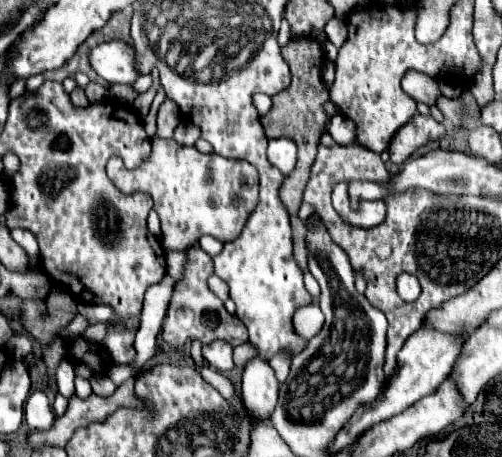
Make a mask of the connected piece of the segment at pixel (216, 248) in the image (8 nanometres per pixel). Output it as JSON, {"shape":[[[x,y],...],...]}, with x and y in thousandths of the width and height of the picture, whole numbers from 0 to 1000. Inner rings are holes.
{"shape":[[[404,516],[402,521],[398,521],[394,532],[396,532],[396,538],[410,554],[418,556],[418,560],[436,556],[444,545],[444,532],[418,516]]]}

